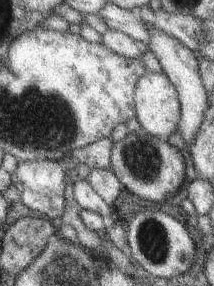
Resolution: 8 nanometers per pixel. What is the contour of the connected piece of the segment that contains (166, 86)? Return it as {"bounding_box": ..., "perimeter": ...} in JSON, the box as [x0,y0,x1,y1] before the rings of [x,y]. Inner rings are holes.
{"bounding_box":[133,71,181,141],"perimeter":[[[147,71],[133,93],[135,118],[144,132],[167,141],[179,128],[181,116],[177,90],[163,72]]]}

